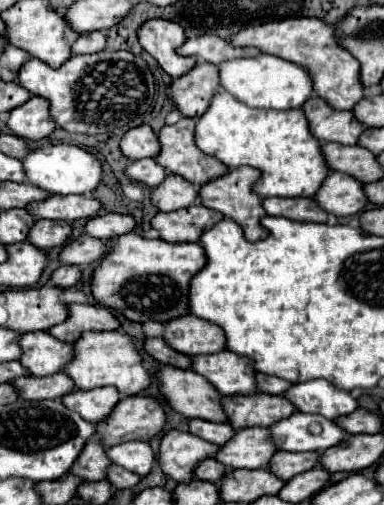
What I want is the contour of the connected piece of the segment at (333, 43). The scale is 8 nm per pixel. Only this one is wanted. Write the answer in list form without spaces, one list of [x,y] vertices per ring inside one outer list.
[[[292,17],[284,21],[254,25],[242,29],[242,33],[236,33],[230,43],[236,47],[258,47],[262,53],[278,55],[286,61],[306,67],[312,73],[314,91],[330,105],[334,105],[334,109],[354,109],[354,105],[364,97],[358,59],[340,45],[334,27],[324,25],[324,21],[314,17]]]

